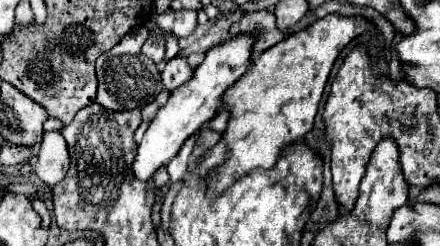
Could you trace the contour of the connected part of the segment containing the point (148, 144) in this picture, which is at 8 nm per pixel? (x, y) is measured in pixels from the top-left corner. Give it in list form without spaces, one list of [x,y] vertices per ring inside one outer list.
[[[238,35],[232,41],[212,47],[206,53],[204,61],[196,67],[192,79],[180,85],[176,91],[172,91],[168,103],[158,109],[156,117],[150,121],[144,133],[142,143],[138,145],[138,153],[132,163],[132,171],[138,181],[148,181],[162,165],[168,165],[168,161],[172,161],[172,157],[178,155],[184,141],[216,115],[222,93],[246,73],[246,67],[250,65],[252,45],[254,41],[250,35]]]

